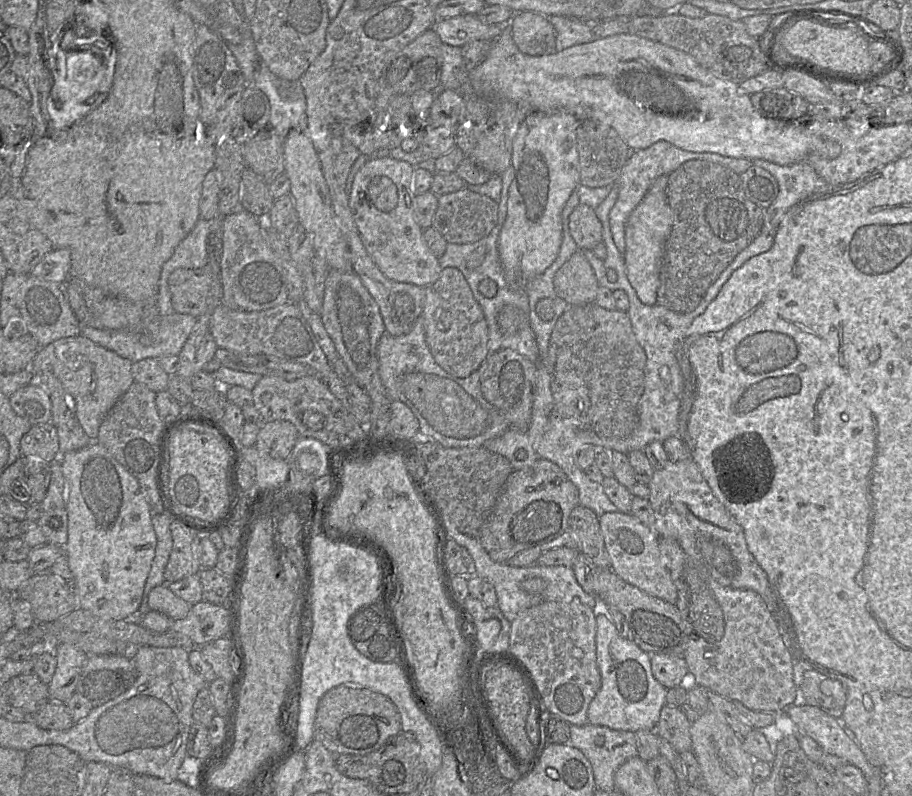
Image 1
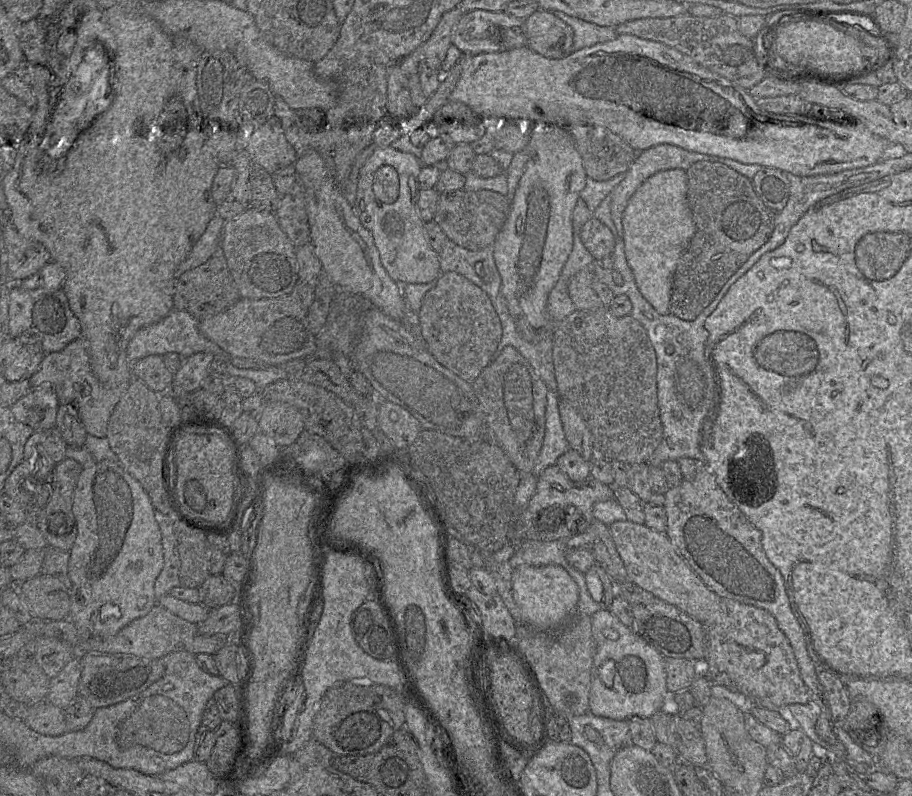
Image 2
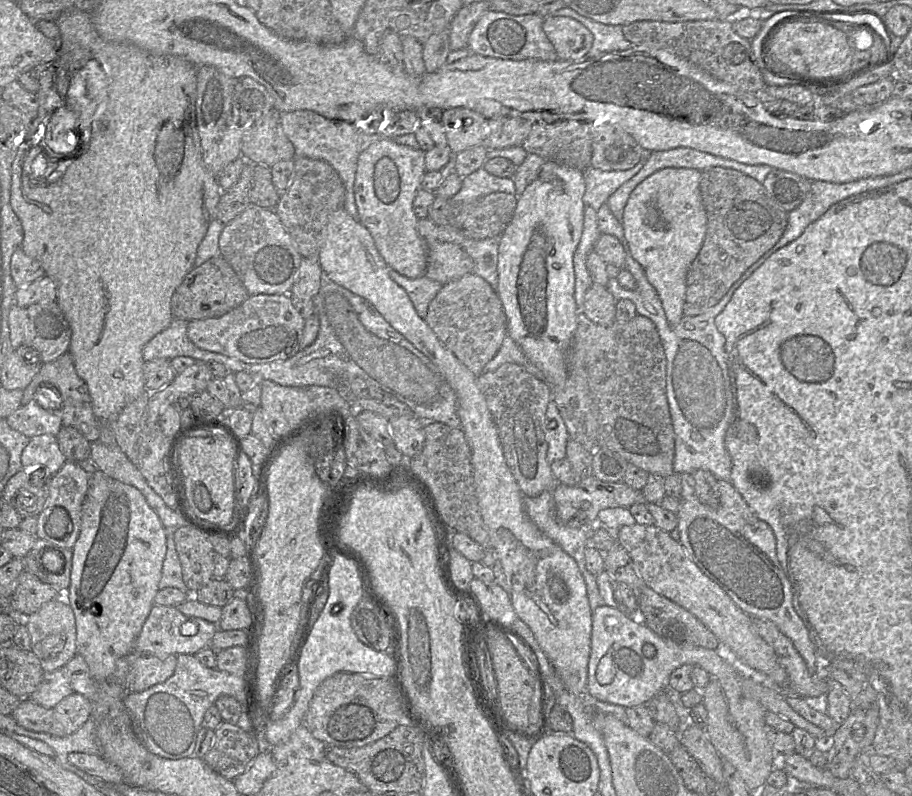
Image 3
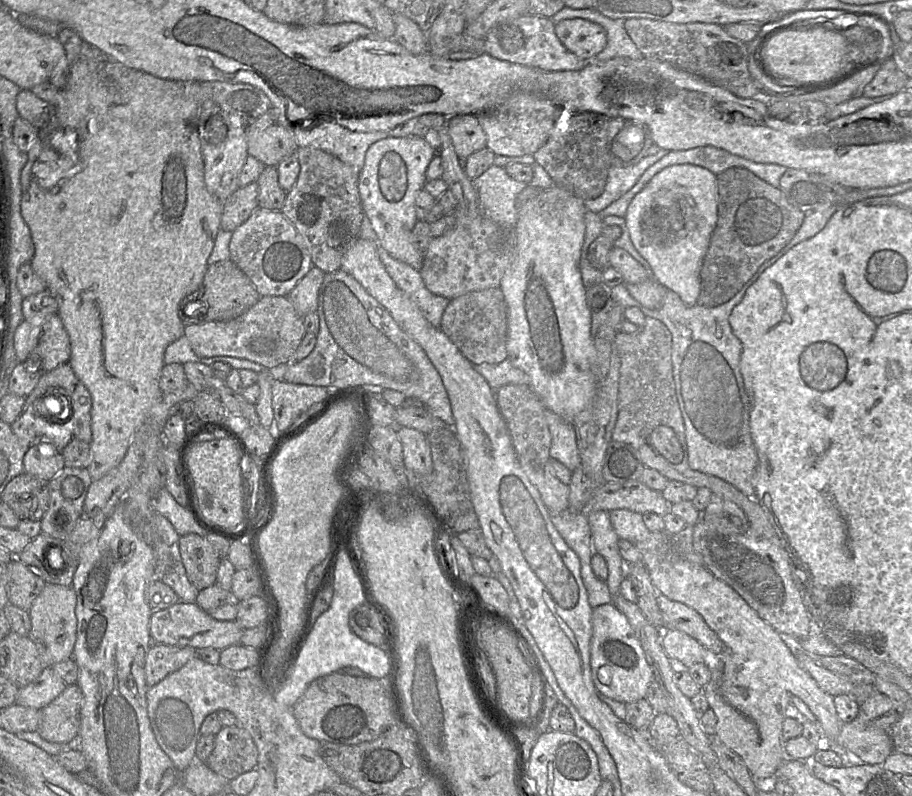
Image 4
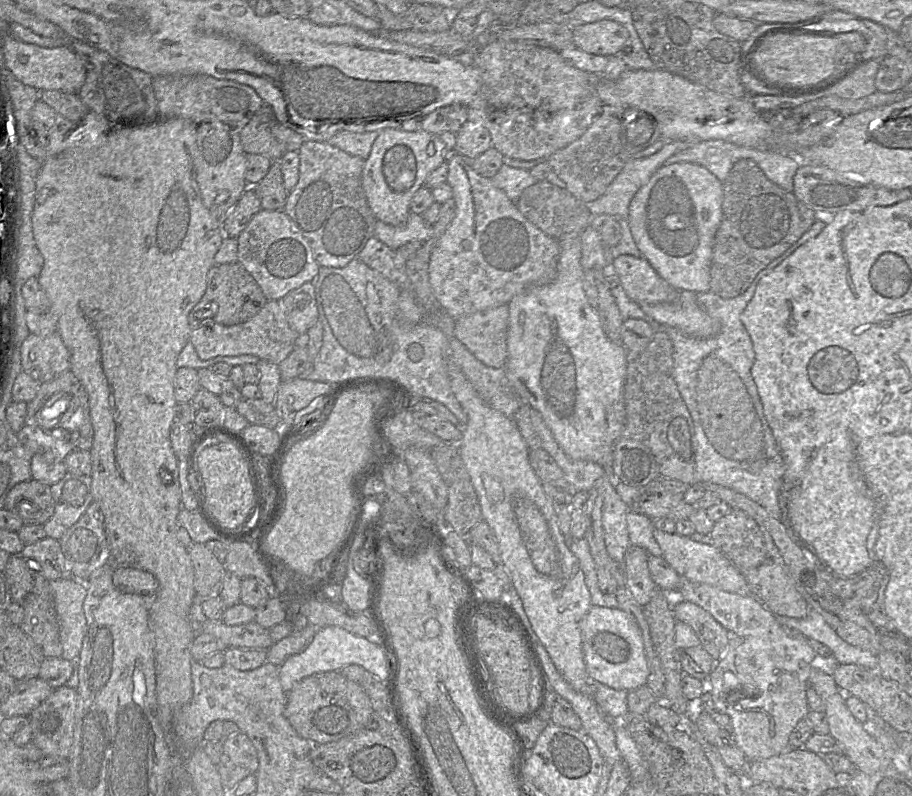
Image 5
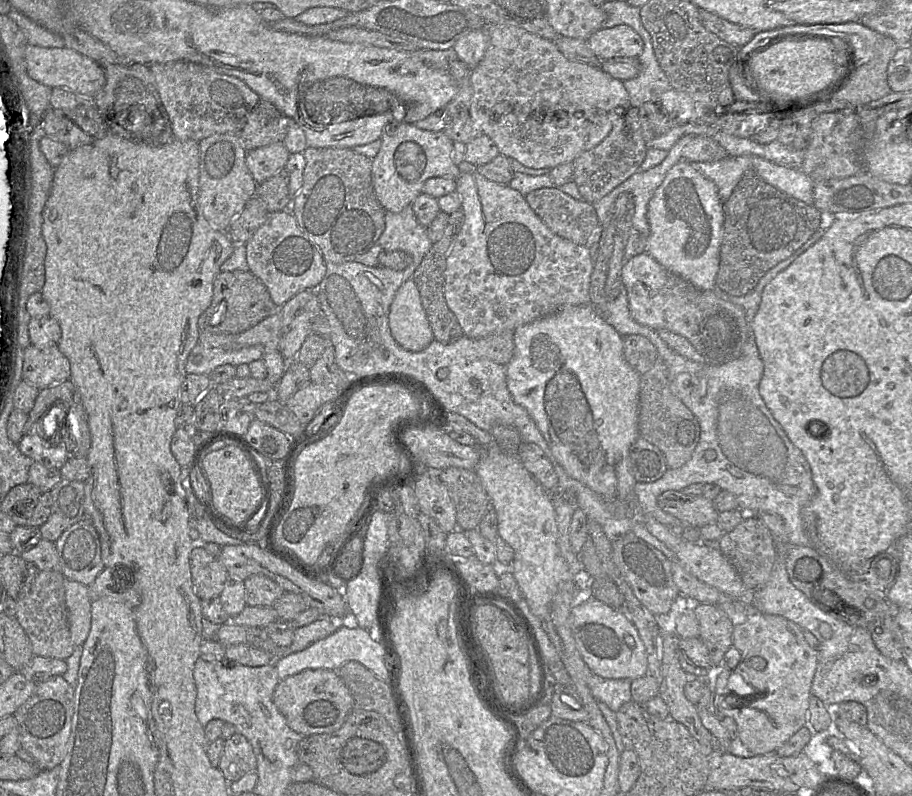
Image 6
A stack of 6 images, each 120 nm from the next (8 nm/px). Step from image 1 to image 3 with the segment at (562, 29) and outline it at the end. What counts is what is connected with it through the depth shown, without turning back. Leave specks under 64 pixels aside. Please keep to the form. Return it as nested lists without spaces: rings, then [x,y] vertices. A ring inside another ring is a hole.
[[[569,7],[561,8],[550,15],[565,16],[577,20],[593,34],[593,44],[587,54],[593,58],[605,52],[626,50],[632,46],[623,35],[621,25],[606,25],[580,15]]]

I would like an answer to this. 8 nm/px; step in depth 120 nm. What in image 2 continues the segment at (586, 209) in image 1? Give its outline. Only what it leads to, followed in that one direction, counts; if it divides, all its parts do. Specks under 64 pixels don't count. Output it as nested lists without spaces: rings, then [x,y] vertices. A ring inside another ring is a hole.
[[[596,217],[590,218],[581,228],[581,240],[595,260],[611,256],[616,239],[611,230]]]

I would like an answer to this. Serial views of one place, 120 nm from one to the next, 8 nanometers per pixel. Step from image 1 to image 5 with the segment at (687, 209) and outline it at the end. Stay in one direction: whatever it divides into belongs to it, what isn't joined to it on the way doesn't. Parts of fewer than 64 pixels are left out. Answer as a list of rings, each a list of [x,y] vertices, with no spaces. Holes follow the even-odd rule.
[[[740,160],[723,182],[721,224],[713,243],[710,292],[732,299],[744,294],[756,277],[782,256],[814,224],[815,212],[771,182],[752,160]]]

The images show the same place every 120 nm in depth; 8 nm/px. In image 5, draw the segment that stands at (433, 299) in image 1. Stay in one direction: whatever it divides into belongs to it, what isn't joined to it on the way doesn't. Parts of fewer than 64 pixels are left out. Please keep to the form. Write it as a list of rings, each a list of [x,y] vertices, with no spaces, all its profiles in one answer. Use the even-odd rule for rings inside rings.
[[[503,304],[455,319],[454,338],[482,363],[493,368],[506,364],[509,307]]]

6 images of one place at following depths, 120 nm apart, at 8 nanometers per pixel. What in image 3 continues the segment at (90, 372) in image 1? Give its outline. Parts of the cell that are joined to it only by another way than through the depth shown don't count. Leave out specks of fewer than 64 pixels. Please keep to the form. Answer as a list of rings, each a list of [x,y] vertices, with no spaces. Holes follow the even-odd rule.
[[[69,352],[53,362],[42,364],[38,375],[24,390],[22,405],[33,401],[36,389],[42,382],[49,382],[57,387],[62,395],[62,425],[77,429],[90,443],[99,441],[101,431],[100,424],[94,416],[92,401],[86,383],[78,376],[74,361]]]

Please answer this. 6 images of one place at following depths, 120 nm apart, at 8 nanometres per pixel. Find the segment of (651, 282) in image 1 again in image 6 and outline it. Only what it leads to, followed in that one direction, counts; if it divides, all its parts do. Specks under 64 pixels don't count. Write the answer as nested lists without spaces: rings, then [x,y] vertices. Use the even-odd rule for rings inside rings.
[[[679,161],[666,174],[649,201],[647,210],[649,233],[645,252],[671,273],[701,290],[713,290],[720,263],[723,235],[723,202],[715,183],[696,171],[687,161]]]

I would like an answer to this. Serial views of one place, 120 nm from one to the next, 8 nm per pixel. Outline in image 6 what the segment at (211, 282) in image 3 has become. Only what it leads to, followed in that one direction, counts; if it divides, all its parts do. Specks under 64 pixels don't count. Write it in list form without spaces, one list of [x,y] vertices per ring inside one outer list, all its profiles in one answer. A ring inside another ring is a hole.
[[[220,271],[214,280],[210,306],[200,315],[200,333],[241,333],[279,312],[266,287],[250,271]]]

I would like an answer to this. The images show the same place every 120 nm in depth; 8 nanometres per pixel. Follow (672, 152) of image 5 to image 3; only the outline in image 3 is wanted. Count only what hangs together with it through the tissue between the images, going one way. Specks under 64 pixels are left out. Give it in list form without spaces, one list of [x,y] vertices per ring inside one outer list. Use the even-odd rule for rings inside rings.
[[[642,159],[634,167],[624,171],[602,171],[589,167],[584,171],[586,190],[583,196],[585,205],[596,211],[625,182],[635,176],[645,165],[647,159]]]

